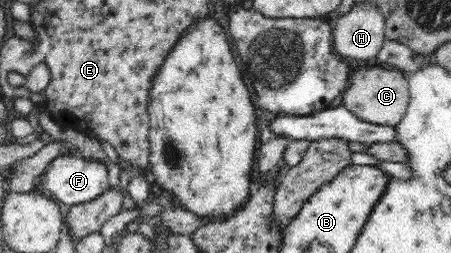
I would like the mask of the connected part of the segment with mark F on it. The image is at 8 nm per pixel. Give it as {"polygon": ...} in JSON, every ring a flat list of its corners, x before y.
{"polygon":[[80,155,57,156,46,168,43,178,44,189,47,193,60,200,66,206,92,202,110,188,108,185,108,172,106,166,98,161,86,161]]}

